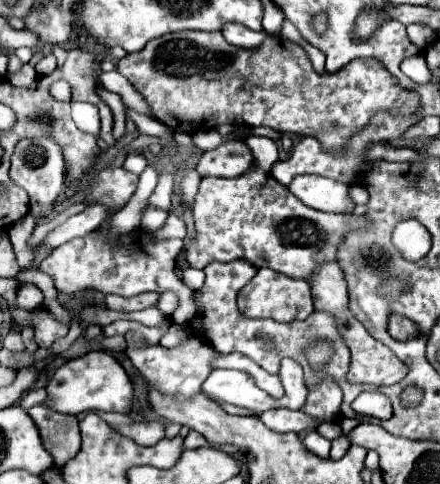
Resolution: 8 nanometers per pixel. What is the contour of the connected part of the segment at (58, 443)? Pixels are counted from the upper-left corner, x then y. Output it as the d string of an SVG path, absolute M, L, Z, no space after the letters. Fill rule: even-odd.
M43 405L31 407L27 413L37 423L41 439L51 451L57 467L63 467L69 459L73 459L79 453L81 434L77 417L57 413Z

